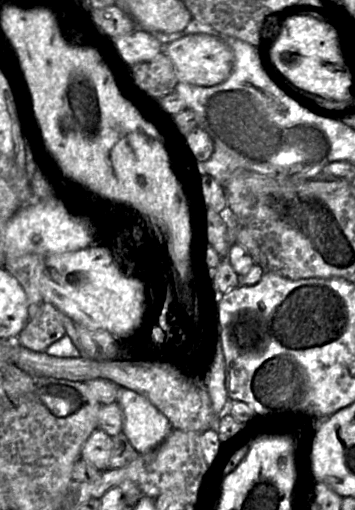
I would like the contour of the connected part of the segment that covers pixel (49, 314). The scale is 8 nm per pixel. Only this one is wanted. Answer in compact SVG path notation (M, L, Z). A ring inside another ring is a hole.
M42 302L16 337L17 342L35 352L45 351L48 346L66 335L62 316L64 314L54 305Z

